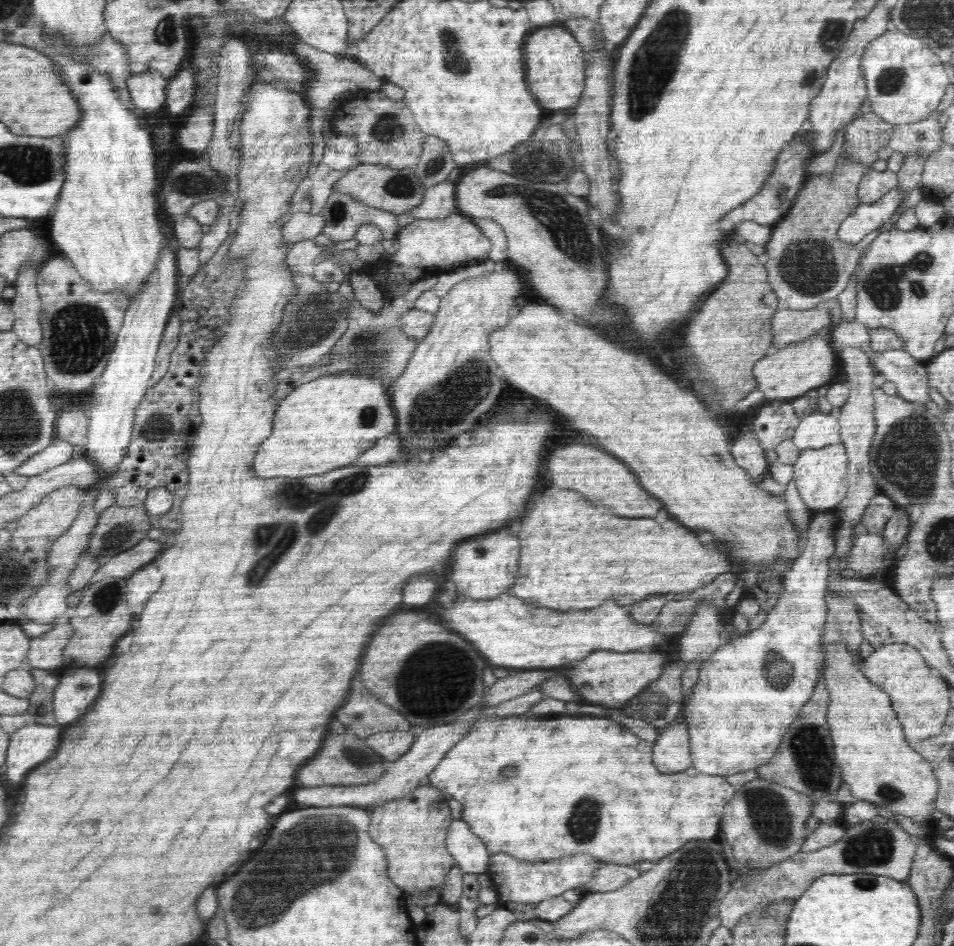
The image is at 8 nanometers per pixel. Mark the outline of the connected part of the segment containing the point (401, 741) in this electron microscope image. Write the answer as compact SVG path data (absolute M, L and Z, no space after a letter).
M418 730L403 731L389 731L376 733L372 736L366 737L363 741L372 748L372 751L380 755L384 761L392 762L404 756L410 746L414 744Z

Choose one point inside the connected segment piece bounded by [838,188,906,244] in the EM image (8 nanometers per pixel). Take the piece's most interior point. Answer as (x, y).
(867, 217)

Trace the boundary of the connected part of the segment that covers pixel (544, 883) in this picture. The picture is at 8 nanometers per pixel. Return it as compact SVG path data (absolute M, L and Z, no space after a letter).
M498 853L489 858L486 873L491 878L492 887L498 892L501 902L531 904L560 896L566 890L581 890L582 886L586 886L592 880L592 876L603 863L586 853L566 855L547 861L524 861L506 853Z

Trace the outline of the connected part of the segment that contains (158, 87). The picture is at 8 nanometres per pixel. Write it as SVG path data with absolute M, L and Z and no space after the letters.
M149 69L128 77L125 83L134 106L148 116L148 112L165 107L168 81L157 70Z

